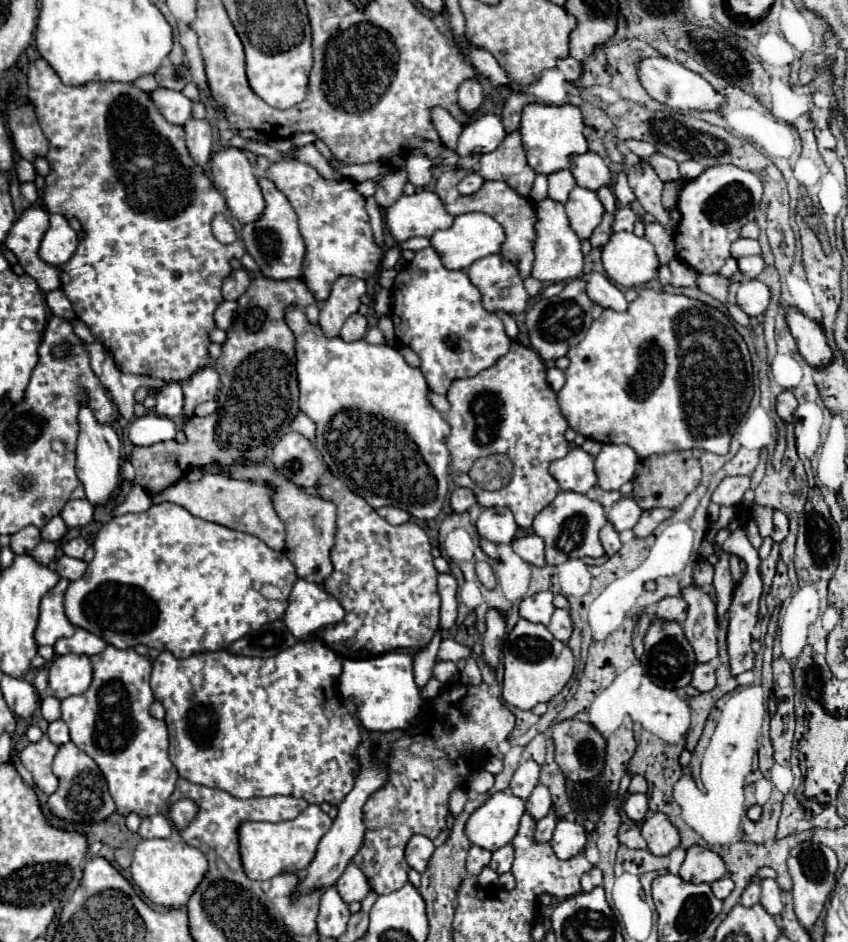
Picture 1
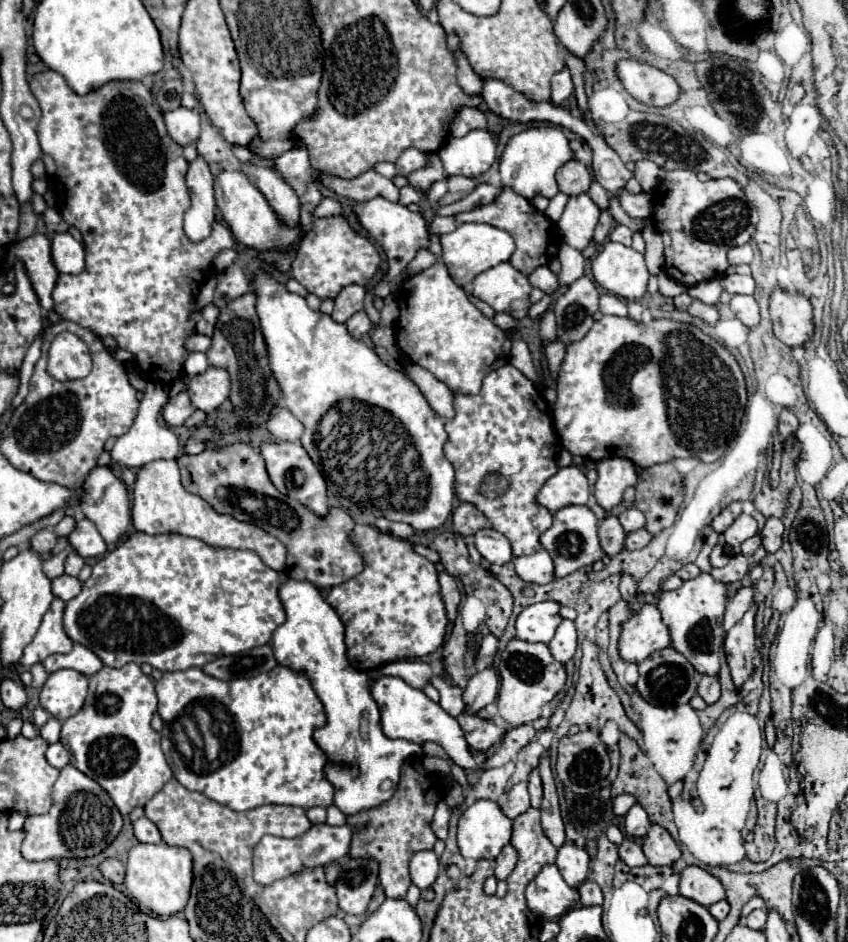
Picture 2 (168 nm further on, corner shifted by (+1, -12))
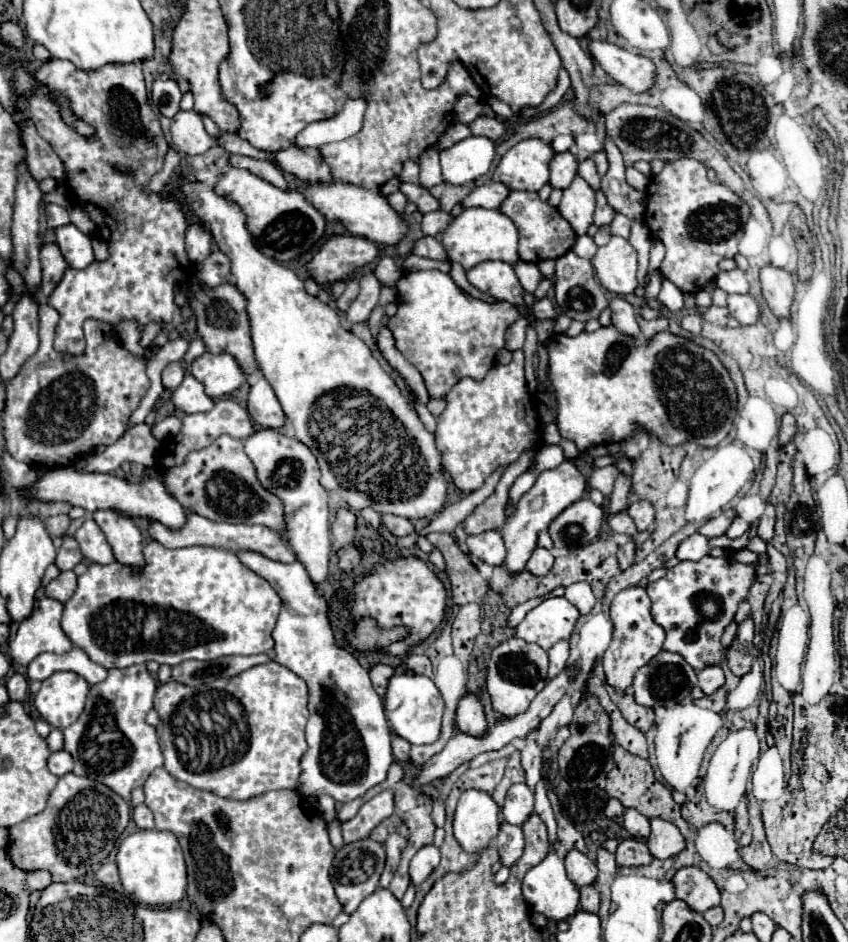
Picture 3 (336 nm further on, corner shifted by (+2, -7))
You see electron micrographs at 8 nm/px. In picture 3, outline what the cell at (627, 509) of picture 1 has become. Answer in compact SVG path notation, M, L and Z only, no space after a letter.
M639 500L639 502L631 504L631 506L627 508L627 512L629 512L629 516L633 518L633 522L635 522L635 526L637 526L639 532L653 528L653 522L655 522L655 508L653 508L651 502Z

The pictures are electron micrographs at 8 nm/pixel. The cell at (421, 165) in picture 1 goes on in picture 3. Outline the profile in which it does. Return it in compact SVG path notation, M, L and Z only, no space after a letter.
M395 192L395 194L389 194L389 196L387 196L387 202L391 204L391 208L393 208L397 214L403 214L405 204L407 204L407 198L405 198L401 192Z

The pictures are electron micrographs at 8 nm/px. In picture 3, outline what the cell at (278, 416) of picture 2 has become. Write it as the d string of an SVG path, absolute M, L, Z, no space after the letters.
M261 378L257 384L251 386L249 390L249 398L247 398L247 410L251 414L251 418L263 426L263 428L281 428L287 422L287 416L273 392L273 388L269 386L269 382L265 378Z

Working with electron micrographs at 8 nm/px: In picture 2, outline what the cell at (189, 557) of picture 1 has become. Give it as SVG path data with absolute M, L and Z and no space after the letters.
M136 531L92 569L82 593L66 603L64 631L72 641L100 655L104 665L110 667L124 667L126 663L150 663L160 671L204 667L212 659L270 643L274 629L286 621L278 591L288 577L284 571L270 569L252 551L214 547L180 533L148 535Z

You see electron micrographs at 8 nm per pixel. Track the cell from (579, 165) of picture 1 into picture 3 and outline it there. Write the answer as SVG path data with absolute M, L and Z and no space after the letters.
M571 152L555 154L549 164L549 184L553 188L567 188L577 174L577 160Z

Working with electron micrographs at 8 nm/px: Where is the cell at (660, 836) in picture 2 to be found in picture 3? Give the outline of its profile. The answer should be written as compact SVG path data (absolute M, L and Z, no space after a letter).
M653 818L651 820L651 836L647 838L647 846L655 858L671 858L677 856L685 848L685 838L673 822Z

